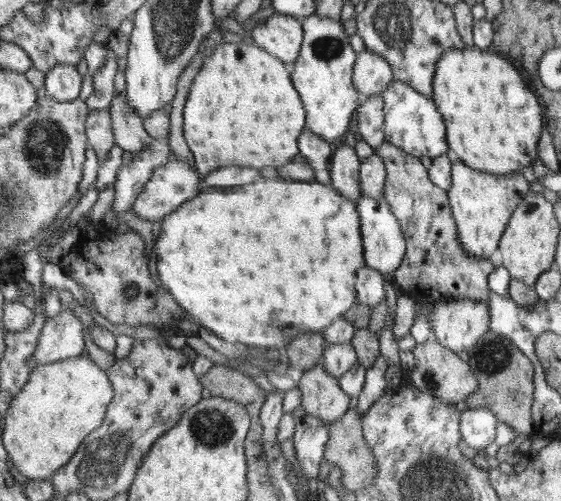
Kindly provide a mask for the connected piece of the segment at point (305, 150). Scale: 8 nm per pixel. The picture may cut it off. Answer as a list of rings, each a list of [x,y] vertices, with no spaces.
[[[306,129],[299,140],[299,151],[306,162],[312,163],[316,171],[316,181],[325,185],[331,184],[331,168],[328,169],[328,165],[331,163],[332,153],[335,153],[332,151],[332,145],[321,139],[316,133]]]

